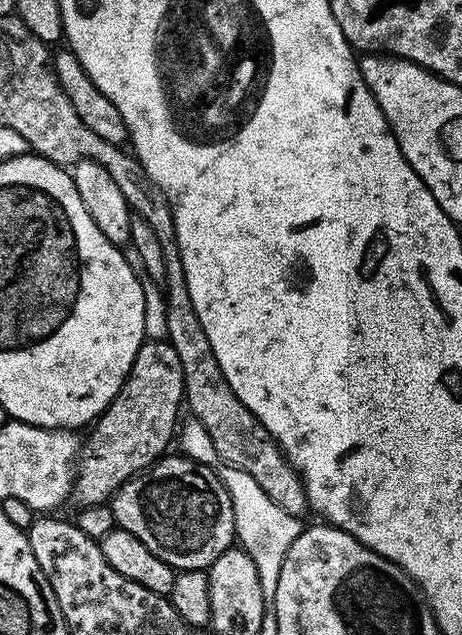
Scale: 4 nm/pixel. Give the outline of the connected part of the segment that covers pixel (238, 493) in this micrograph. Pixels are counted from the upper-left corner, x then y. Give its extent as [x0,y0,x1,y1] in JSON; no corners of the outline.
[216,463,305,604]

